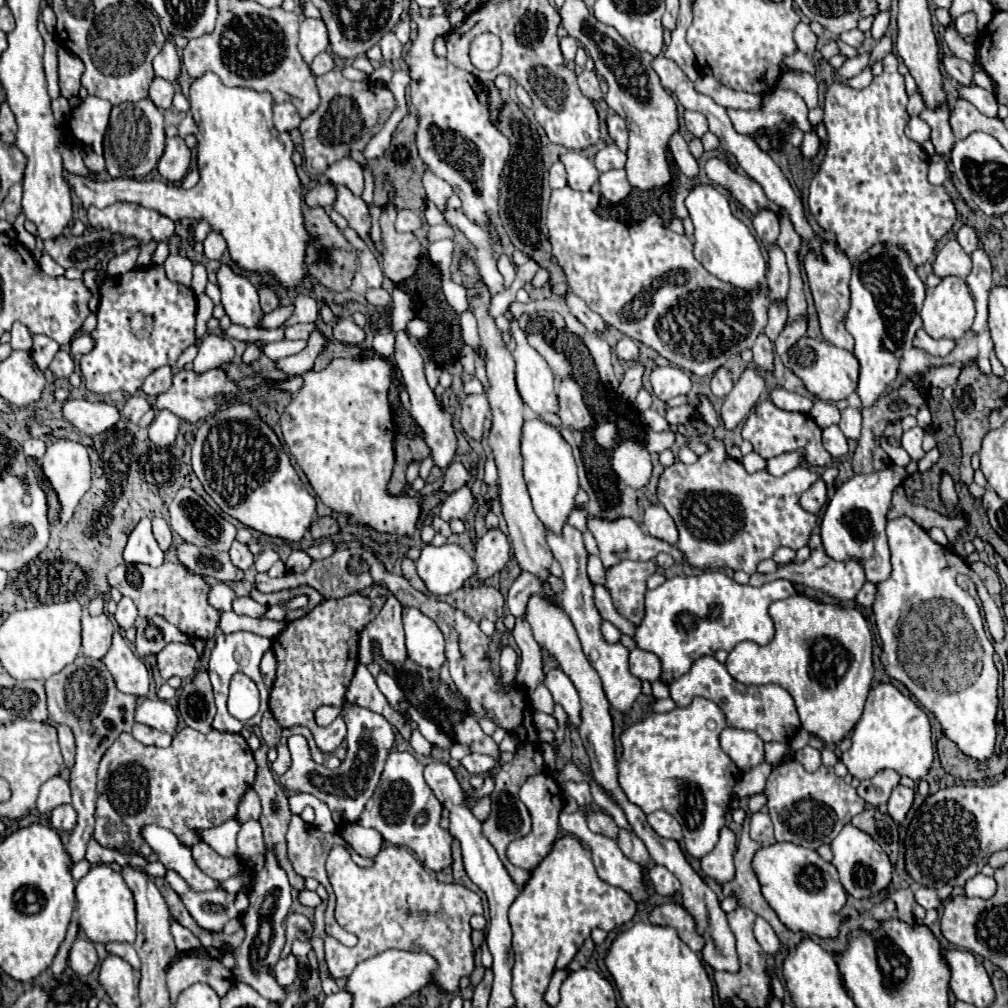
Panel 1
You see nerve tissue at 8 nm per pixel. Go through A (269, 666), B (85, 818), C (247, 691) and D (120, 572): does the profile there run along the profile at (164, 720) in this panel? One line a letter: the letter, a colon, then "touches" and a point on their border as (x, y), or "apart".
A: apart
B: touches (134, 710)
C: apart
D: apart

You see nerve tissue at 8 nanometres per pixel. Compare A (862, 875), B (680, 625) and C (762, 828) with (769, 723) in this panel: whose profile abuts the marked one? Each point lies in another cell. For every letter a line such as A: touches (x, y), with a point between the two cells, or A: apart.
A: apart
B: touches (691, 667)
C: apart

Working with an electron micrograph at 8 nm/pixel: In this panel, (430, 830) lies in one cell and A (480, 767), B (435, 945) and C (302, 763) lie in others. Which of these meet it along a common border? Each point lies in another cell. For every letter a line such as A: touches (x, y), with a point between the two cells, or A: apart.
A: apart
B: touches (415, 856)
C: touches (376, 784)

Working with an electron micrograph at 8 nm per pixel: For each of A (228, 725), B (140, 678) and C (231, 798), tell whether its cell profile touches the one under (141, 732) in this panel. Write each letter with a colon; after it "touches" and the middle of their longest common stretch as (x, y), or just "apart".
A: apart
B: apart
C: touches (151, 745)

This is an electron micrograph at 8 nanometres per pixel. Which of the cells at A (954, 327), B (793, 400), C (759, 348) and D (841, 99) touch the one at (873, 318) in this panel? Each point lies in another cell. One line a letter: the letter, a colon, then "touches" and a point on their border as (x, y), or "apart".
A: touches (921, 309)
B: apart
C: apart
D: touches (893, 244)

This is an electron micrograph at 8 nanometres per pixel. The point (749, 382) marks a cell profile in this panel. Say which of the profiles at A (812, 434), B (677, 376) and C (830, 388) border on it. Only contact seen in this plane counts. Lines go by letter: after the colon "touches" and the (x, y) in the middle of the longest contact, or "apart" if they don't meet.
A: touches (752, 408)
B: apart
C: apart

